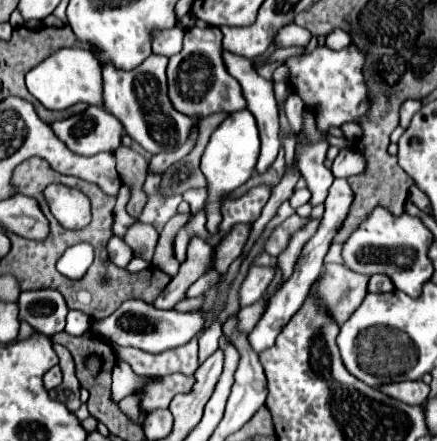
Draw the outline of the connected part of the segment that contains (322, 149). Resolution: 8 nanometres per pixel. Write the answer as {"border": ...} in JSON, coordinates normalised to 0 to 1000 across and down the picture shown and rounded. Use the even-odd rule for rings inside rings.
{"border":[[[680,302],[680,329],[675,329],[680,379],[689,388],[689,401],[703,410],[707,433],[716,438],[712,465],[730,465],[744,456],[753,424],[767,406],[762,392],[744,379],[748,338],[753,338],[748,315],[703,324],[703,315],[693,315],[693,302]]]}

